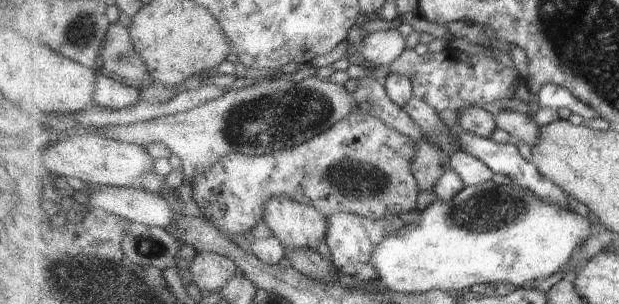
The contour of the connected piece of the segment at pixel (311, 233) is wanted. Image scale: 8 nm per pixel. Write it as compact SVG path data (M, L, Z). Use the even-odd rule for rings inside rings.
M285 195L265 198L263 221L286 248L316 249L327 237L327 217Z

